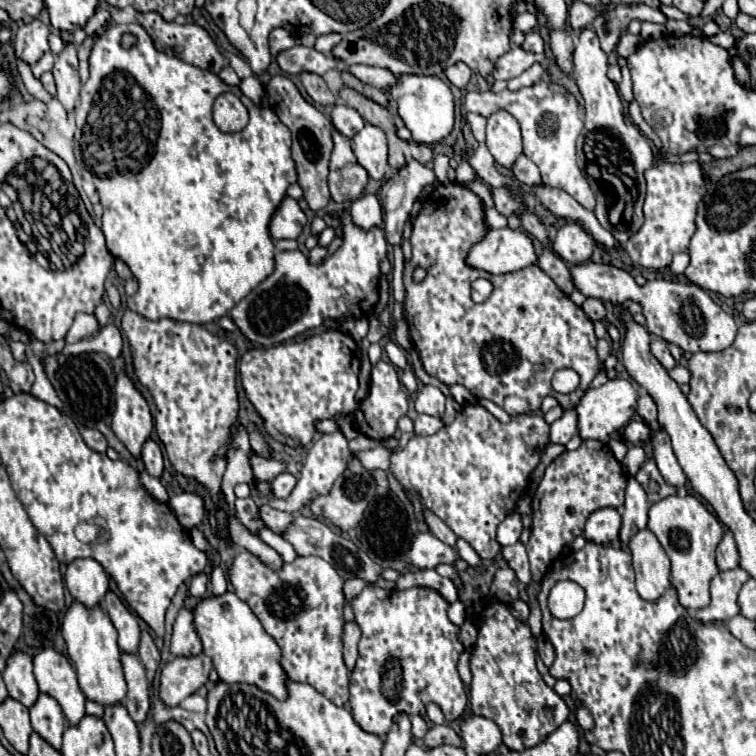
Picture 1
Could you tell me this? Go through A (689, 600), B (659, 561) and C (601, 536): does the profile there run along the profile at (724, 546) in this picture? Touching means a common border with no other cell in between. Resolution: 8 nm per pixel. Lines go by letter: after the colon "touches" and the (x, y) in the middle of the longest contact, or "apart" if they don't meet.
A: touches (715, 551)
B: apart
C: apart

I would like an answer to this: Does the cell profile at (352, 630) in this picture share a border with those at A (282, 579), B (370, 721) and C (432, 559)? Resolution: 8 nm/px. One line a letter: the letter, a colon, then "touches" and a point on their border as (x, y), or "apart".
A: touches (342, 647)
B: touches (358, 643)
C: apart

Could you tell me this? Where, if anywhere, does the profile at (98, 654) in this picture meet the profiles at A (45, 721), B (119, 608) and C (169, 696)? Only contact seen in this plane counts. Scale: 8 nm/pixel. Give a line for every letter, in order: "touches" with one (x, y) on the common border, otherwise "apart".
A: apart
B: touches (113, 626)
C: apart

